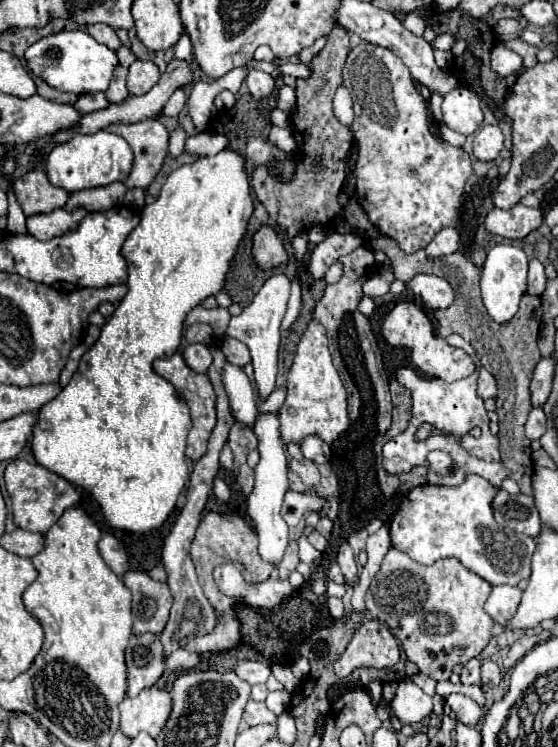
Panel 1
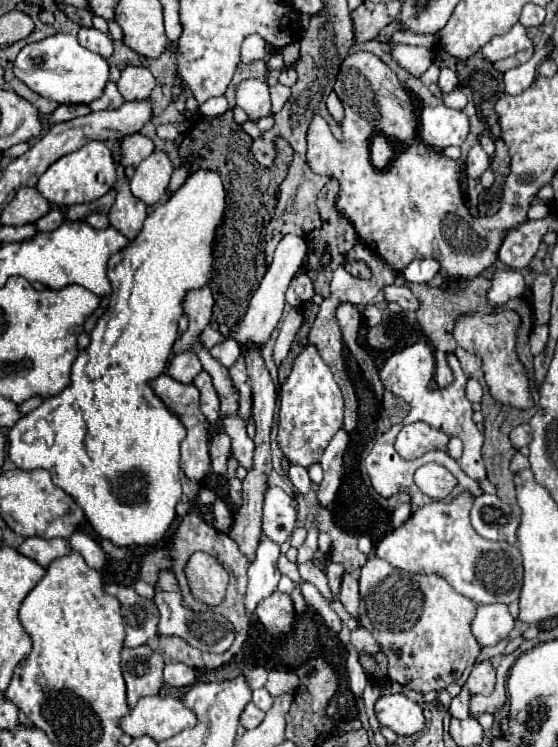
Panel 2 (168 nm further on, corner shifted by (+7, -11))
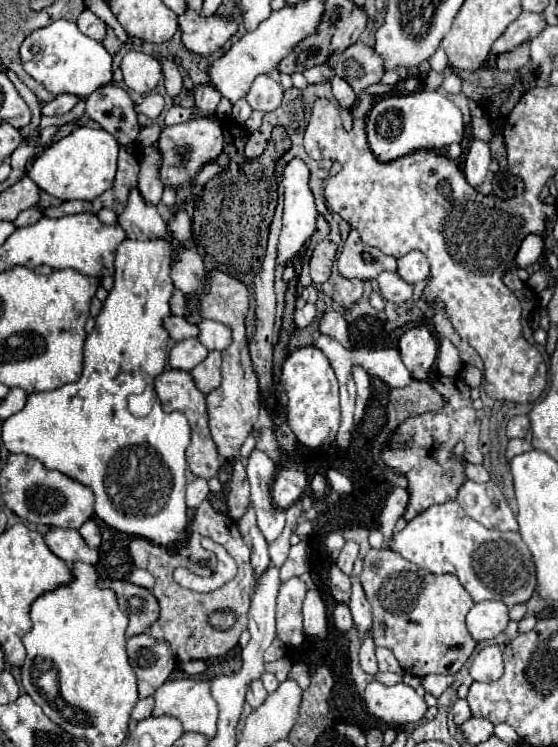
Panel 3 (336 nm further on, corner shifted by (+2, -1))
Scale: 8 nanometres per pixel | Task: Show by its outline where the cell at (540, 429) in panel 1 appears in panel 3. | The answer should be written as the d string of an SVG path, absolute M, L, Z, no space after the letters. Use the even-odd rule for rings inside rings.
M516 415L508 421L508 427L506 427L508 437L524 437L528 431L530 431L528 415Z

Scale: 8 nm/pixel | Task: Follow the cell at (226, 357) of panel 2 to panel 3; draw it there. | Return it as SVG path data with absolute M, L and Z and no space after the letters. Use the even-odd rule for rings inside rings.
M202 319L200 321L200 335L198 339L206 345L206 349L224 351L230 345L230 327L222 325L218 321Z

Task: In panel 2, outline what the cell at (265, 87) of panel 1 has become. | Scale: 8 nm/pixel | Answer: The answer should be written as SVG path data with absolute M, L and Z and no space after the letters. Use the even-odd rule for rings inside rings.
M257 79L243 81L237 87L237 105L249 115L251 121L271 115L271 99L269 99L267 83Z

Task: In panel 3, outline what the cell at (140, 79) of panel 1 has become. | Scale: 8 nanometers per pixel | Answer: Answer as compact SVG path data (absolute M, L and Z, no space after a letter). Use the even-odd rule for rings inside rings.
M130 51L120 65L122 73L124 73L124 83L128 85L128 89L136 91L136 93L150 93L162 79L162 67L160 63L140 51Z

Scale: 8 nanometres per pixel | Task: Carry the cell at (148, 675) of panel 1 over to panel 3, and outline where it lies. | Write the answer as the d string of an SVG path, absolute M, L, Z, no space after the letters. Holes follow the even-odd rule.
M148 633L128 639L126 651L130 665L136 671L140 699L150 697L174 671L176 657L166 641L158 641Z

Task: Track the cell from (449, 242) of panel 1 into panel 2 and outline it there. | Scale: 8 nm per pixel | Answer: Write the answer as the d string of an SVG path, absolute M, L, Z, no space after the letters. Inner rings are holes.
M415 259L411 261L401 275L397 277L397 285L405 285L405 281L409 283L429 283L439 271L439 261L435 259Z

